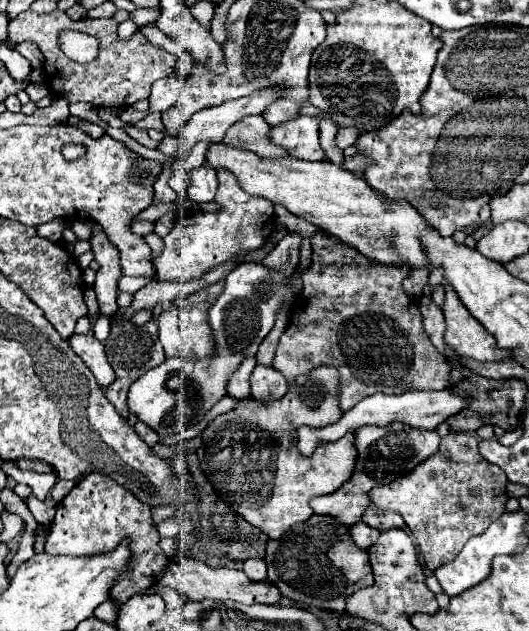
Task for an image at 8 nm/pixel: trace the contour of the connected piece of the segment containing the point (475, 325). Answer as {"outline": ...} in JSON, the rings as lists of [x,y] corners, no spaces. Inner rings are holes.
{"outline":[[[443,284],[447,290],[445,296],[445,306],[443,306],[443,314],[445,314],[445,322],[447,322],[447,332],[445,332],[445,342],[455,350],[455,354],[461,360],[477,360],[477,362],[507,362],[511,360],[509,352],[499,350],[499,346],[495,344],[495,338],[463,308],[463,304],[459,304],[455,292],[451,292],[451,288],[447,288],[447,284]]]}

